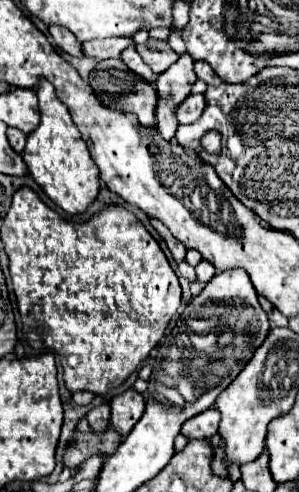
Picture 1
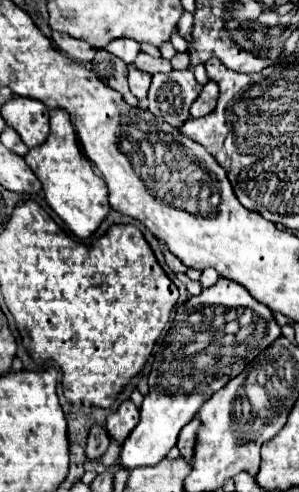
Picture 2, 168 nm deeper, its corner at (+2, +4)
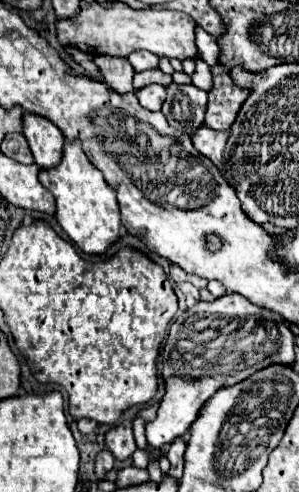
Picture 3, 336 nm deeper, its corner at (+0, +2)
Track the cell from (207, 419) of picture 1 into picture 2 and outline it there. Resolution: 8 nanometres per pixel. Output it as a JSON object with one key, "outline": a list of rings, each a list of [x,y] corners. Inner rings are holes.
{"outline":[[[196,416],[192,422],[188,422],[188,426],[184,426],[184,430],[180,430],[180,436],[178,436],[178,448],[180,448],[180,454],[190,462],[192,460],[192,452],[194,452],[194,442],[196,442],[196,434],[200,430],[200,418]]]}

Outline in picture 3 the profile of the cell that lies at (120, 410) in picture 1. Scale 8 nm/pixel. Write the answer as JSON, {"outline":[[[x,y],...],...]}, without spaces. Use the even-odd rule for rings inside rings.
{"outline":[[[124,422],[120,426],[114,426],[106,432],[106,448],[116,456],[120,462],[130,458],[132,452],[136,450],[134,434],[132,434],[132,424]]]}

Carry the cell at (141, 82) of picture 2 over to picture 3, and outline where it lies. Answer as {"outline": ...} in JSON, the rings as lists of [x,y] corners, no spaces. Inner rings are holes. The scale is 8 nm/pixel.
{"outline":[[[150,84],[150,86],[142,88],[142,90],[138,90],[136,96],[138,96],[138,100],[140,100],[140,104],[144,108],[156,112],[156,110],[162,108],[162,104],[166,100],[166,88],[160,86],[160,84]]]}

